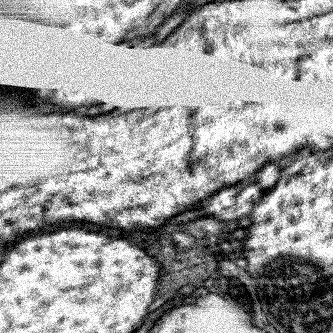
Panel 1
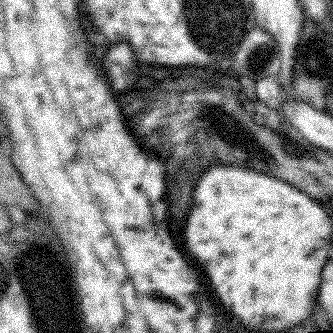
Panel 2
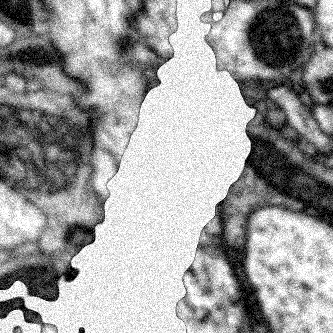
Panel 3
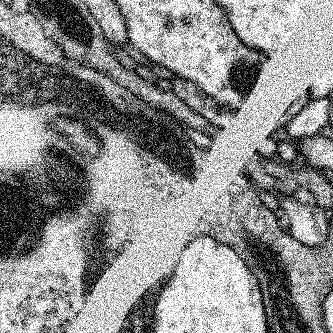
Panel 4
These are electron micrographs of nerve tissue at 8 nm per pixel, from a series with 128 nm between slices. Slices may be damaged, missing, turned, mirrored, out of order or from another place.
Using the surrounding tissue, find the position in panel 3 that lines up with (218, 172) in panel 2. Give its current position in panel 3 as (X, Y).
(270, 212)

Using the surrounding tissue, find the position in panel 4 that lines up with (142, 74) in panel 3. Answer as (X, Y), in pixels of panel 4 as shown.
(104, 45)

